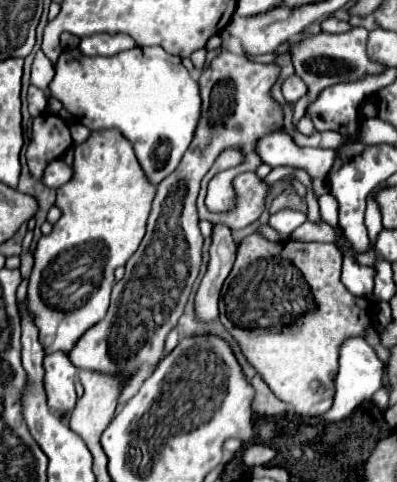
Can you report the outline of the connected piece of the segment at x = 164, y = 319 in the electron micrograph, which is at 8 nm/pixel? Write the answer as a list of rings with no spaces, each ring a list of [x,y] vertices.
[[[221,51],[221,55],[207,69],[203,69],[199,77],[203,113],[195,131],[195,139],[189,145],[189,151],[183,155],[177,171],[173,171],[173,175],[157,185],[157,195],[153,199],[153,209],[147,221],[147,233],[139,249],[127,261],[123,279],[113,285],[111,305],[105,319],[93,325],[69,353],[69,359],[77,369],[125,377],[123,387],[137,377],[143,365],[155,369],[155,365],[163,357],[165,337],[177,325],[201,265],[203,235],[197,225],[199,219],[195,207],[199,183],[211,169],[215,159],[221,155],[221,151],[231,147],[241,149],[244,162],[217,173],[209,183],[205,199],[207,207],[215,213],[233,207],[233,177],[247,171],[255,172],[261,165],[261,159],[255,153],[257,139],[283,125],[283,109],[269,95],[271,85],[277,81],[277,77],[277,65],[253,63],[247,61],[243,55],[235,55],[229,51]]]

